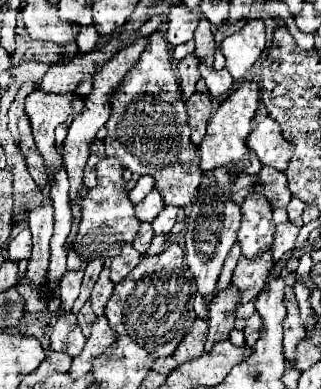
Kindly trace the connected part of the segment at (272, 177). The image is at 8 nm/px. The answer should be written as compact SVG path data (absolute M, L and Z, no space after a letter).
M264 167L258 173L258 179L264 183L264 191L272 207L286 207L292 199L292 193L288 189L288 179L282 171L276 171L272 167Z

